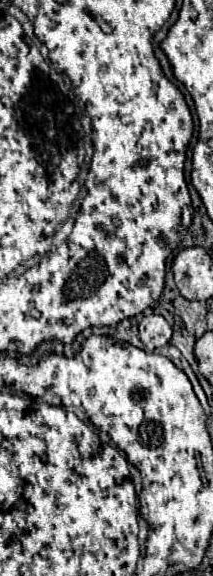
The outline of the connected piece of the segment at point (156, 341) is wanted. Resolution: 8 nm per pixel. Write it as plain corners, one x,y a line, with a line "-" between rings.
145,315
139,323
139,339
147,351
165,347
171,339
171,327
161,315

